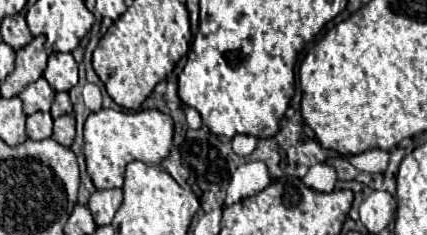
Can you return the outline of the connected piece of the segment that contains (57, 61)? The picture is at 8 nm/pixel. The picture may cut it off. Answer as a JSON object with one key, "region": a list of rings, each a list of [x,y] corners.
{"region":[[[52,53],[44,77],[54,91],[70,91],[78,83],[78,65],[72,53]]]}

